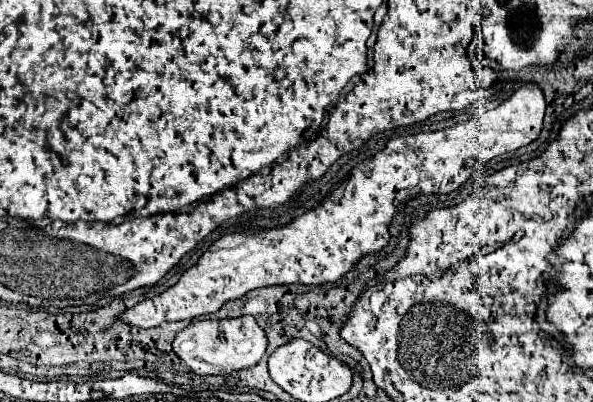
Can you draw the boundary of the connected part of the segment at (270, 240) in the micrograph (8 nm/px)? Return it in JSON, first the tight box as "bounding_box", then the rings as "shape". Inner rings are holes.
{"bounding_box":[121,84,545,328],"shape":[[[527,84],[495,110],[473,116],[463,124],[439,132],[423,132],[415,136],[391,138],[379,154],[359,162],[347,180],[341,200],[325,198],[315,210],[295,218],[285,228],[265,230],[257,234],[235,232],[215,242],[181,280],[155,296],[129,308],[121,320],[139,328],[153,328],[163,322],[193,320],[203,314],[217,312],[223,302],[241,298],[249,290],[281,286],[281,284],[335,284],[367,254],[381,252],[389,240],[389,226],[397,214],[393,196],[399,190],[417,194],[451,194],[471,174],[473,166],[481,166],[495,156],[513,152],[539,138],[545,114],[543,92]]]}

